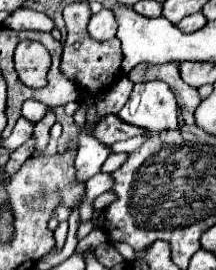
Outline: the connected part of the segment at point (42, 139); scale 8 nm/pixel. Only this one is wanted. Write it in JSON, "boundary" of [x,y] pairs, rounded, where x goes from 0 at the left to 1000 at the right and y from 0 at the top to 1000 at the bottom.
{"boundary":[[[231,404],[231,419],[204,433],[204,448],[185,448],[185,463],[157,463],[157,507],[176,522],[176,559],[194,559],[231,515],[231,470],[250,463],[250,411]]]}

